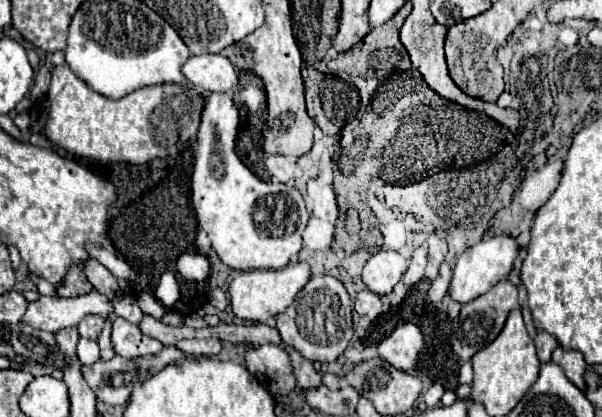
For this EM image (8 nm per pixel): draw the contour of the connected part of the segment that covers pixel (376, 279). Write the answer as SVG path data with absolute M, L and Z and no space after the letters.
M379 250L373 254L363 268L365 286L377 296L385 296L403 278L409 268L409 260L393 250Z

